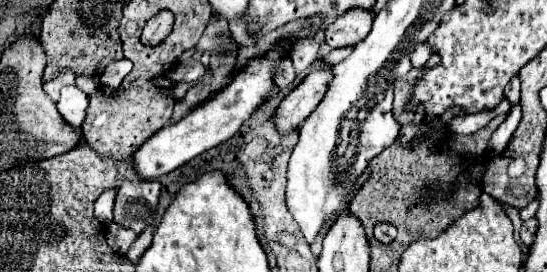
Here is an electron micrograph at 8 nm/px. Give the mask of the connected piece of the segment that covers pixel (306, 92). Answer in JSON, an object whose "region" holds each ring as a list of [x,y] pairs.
{"region":[[[319,64],[291,94],[285,96],[273,114],[277,132],[289,132],[293,128],[299,128],[299,124],[303,124],[305,118],[309,116],[309,112],[313,112],[313,108],[321,102],[329,86],[329,80],[331,68]]]}

